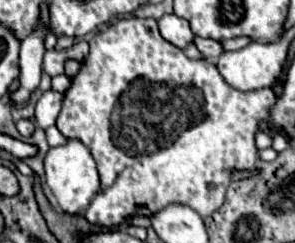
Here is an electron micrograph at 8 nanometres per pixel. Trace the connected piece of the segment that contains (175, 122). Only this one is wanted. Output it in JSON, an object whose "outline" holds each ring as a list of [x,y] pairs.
{"outline":[[[123,19],[117,21],[113,25],[109,25],[105,31],[97,33],[91,41],[91,51],[87,55],[87,59],[83,61],[79,73],[71,79],[71,87],[65,93],[63,99],[63,109],[57,117],[57,129],[69,137],[69,139],[79,139],[83,141],[89,151],[93,153],[93,159],[97,161],[99,167],[99,175],[101,175],[101,189],[99,193],[93,197],[91,205],[87,207],[87,221],[93,225],[101,225],[101,227],[113,227],[125,221],[125,217],[131,215],[155,215],[159,209],[171,205],[171,203],[181,203],[181,205],[189,205],[191,209],[195,209],[201,217],[211,215],[213,211],[217,211],[223,205],[225,199],[225,191],[231,183],[229,171],[231,169],[251,169],[255,165],[255,135],[261,131],[261,123],[271,119],[271,107],[275,105],[275,93],[273,89],[257,89],[257,91],[239,91],[235,87],[231,87],[221,75],[219,69],[205,61],[205,59],[189,59],[179,47],[167,43],[161,35],[159,35],[159,25],[155,19]]]}

